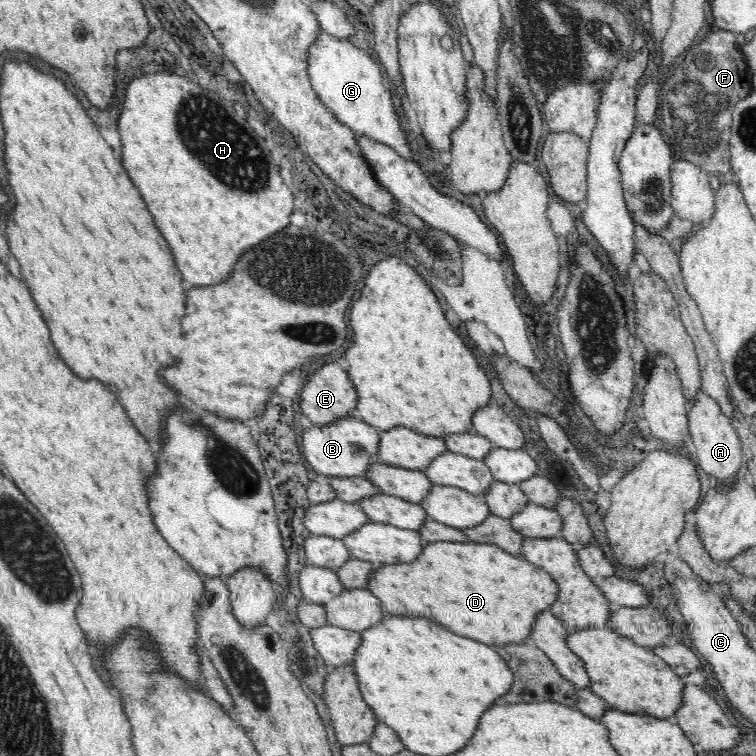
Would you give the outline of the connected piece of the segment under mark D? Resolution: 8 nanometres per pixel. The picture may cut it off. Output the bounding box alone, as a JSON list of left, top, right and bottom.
[367,540,559,647]

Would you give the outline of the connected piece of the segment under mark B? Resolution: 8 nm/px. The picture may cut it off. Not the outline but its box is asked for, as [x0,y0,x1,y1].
[302,415,379,479]

